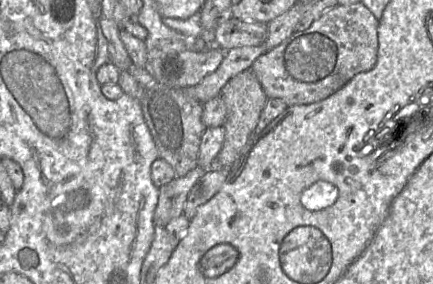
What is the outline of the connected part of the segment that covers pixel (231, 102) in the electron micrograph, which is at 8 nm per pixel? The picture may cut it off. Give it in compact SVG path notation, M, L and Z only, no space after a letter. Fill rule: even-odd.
M251 68L230 79L222 89L220 95L227 109L224 122L225 138L223 147L215 160L213 168L232 170L238 167L238 162L244 153L244 149L249 144L254 132L256 132L259 118L268 97Z

